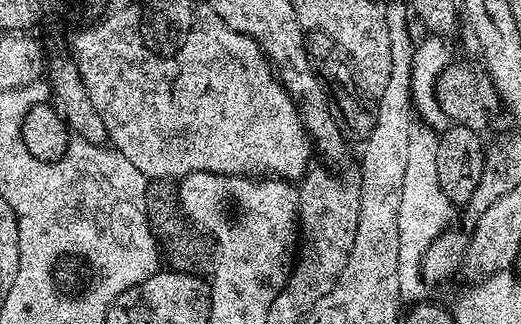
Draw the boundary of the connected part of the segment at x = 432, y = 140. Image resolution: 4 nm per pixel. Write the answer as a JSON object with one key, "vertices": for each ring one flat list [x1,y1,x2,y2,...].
{"vertices":[[423,122,410,129,406,173,402,184,402,202,398,209,398,289,405,304,415,305,425,298,426,284,420,275,420,263,433,241,453,226,454,204,438,185,438,141,440,135]]}

